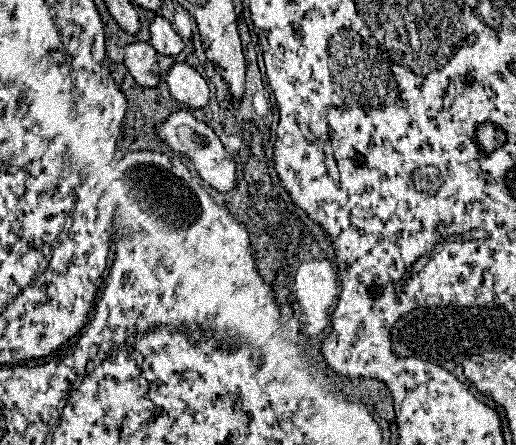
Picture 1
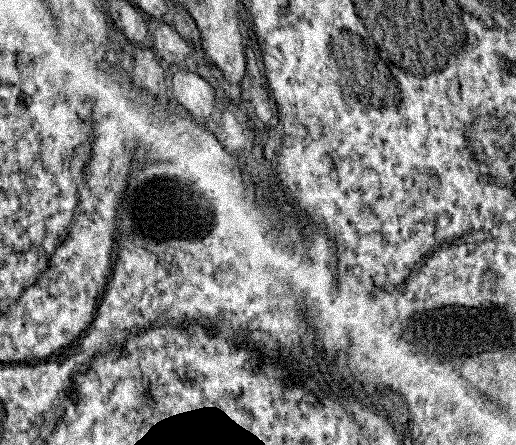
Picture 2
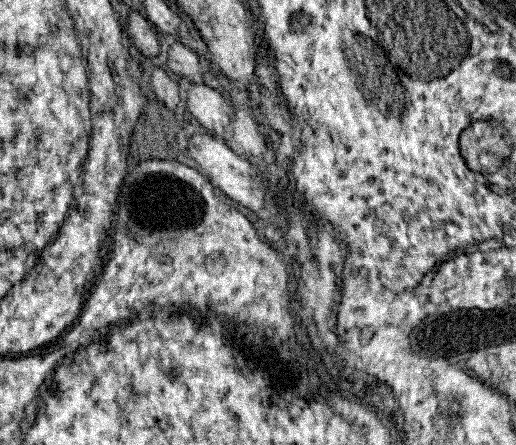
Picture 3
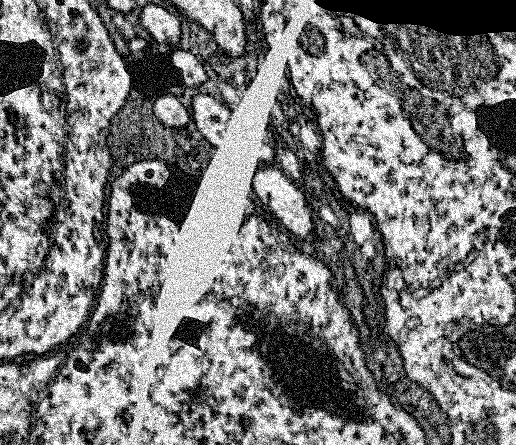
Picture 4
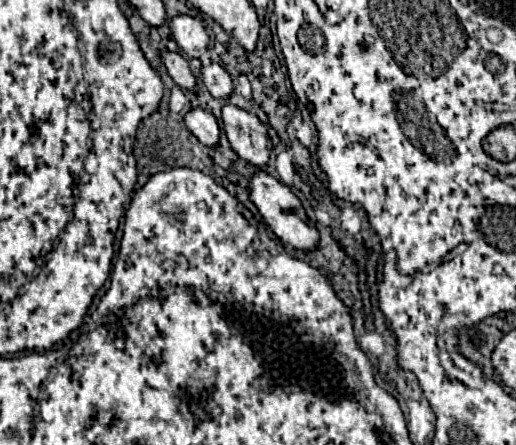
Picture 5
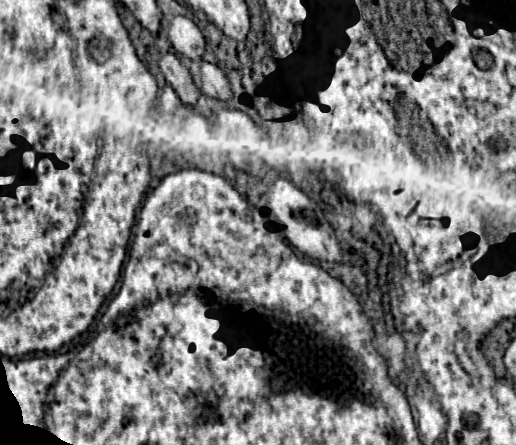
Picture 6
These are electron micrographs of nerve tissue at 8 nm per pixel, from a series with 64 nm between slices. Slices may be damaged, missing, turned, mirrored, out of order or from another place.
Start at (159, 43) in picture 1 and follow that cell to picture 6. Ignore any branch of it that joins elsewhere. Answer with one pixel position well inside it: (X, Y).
(216, 83)

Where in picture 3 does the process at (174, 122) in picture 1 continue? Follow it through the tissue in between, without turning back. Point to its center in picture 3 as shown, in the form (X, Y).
(233, 175)

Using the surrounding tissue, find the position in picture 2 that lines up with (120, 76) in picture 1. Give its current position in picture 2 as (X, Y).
(117, 79)

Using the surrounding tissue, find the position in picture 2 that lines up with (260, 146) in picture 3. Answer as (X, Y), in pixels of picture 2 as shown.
(250, 140)

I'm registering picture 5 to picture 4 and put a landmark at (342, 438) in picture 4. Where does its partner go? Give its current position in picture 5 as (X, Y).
(325, 417)

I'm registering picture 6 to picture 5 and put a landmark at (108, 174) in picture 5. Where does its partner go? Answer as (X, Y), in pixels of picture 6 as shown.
(118, 177)

